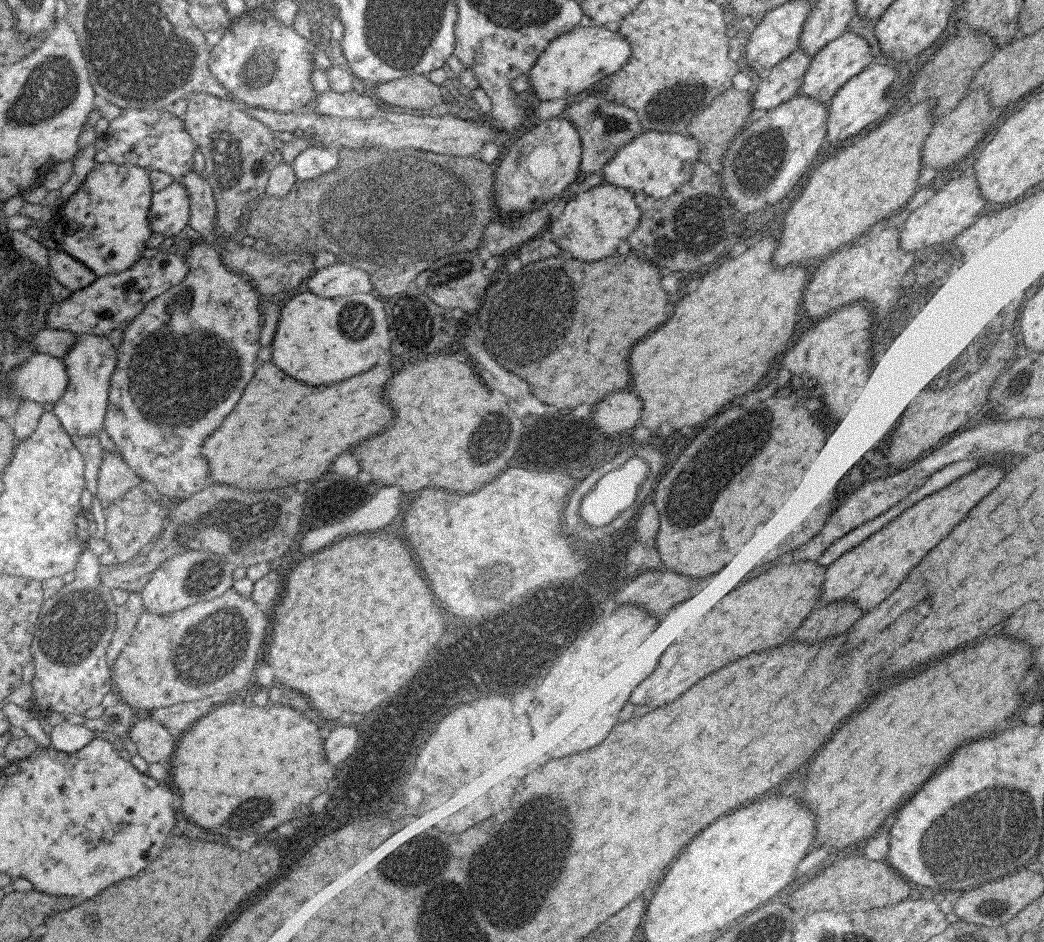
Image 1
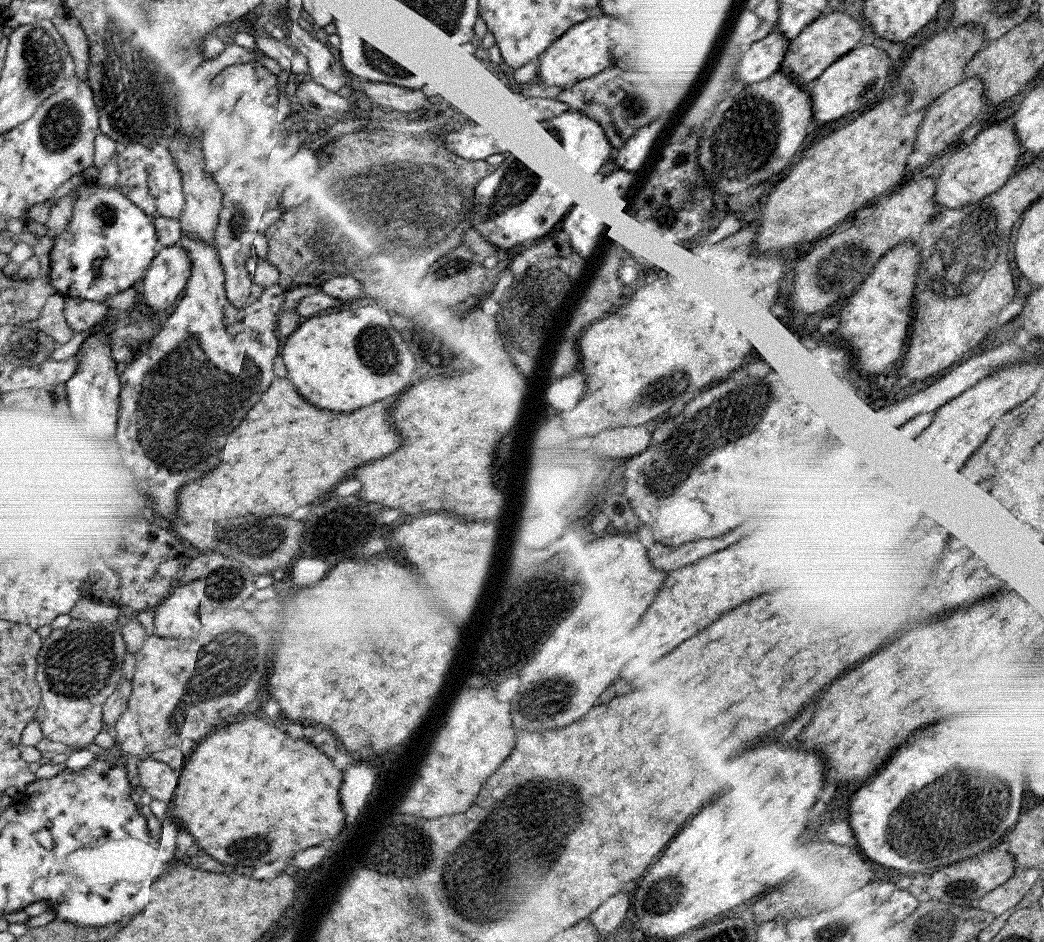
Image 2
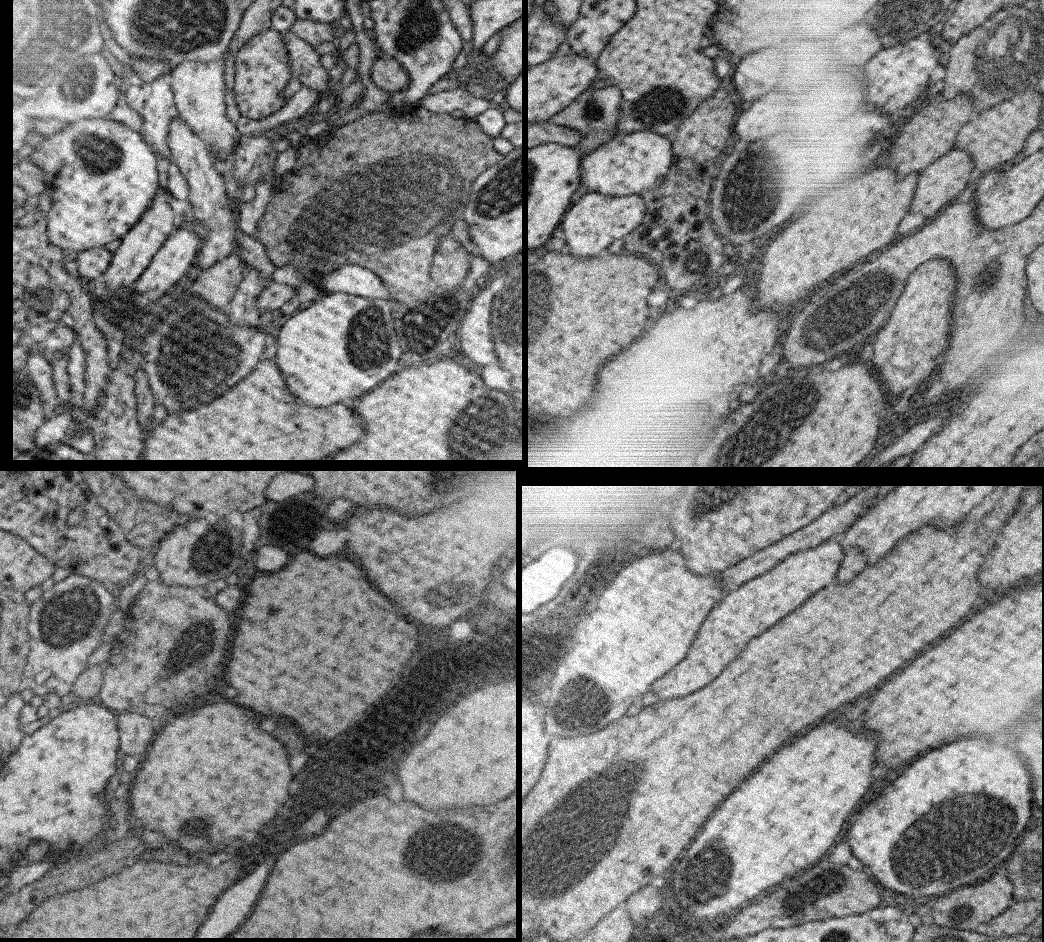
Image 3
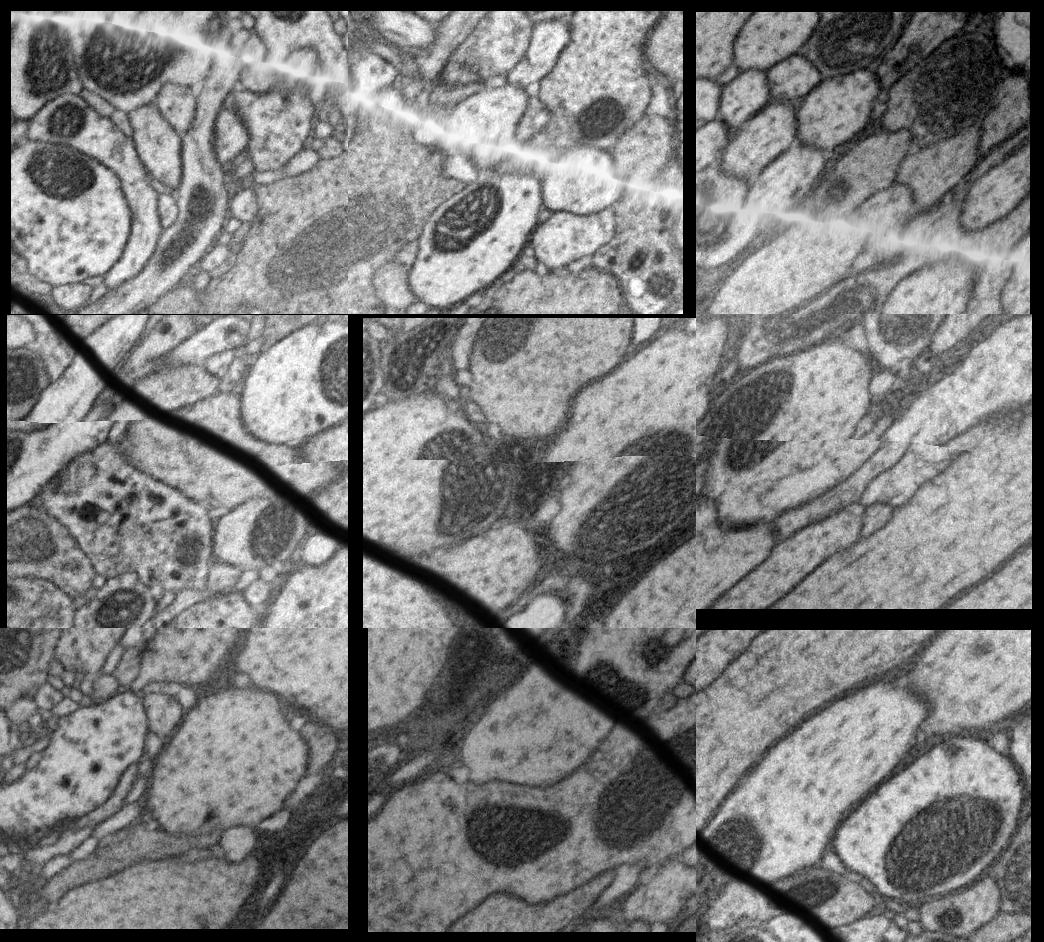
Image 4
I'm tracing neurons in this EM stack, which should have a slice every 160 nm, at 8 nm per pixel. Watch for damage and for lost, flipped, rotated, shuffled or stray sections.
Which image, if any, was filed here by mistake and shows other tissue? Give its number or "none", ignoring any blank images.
none

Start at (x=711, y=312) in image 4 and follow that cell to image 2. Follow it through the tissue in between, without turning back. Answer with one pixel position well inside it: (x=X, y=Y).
(x=862, y=163)

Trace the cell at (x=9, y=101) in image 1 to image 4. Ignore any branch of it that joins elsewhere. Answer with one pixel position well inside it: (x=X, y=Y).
(x=69, y=120)

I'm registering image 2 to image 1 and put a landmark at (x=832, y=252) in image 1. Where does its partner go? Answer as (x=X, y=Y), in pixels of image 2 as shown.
(x=841, y=221)

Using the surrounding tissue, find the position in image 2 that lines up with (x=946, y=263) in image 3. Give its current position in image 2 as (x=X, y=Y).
(x=942, y=220)

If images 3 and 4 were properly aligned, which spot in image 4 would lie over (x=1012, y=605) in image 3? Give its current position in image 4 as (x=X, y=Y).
(x=1025, y=577)

